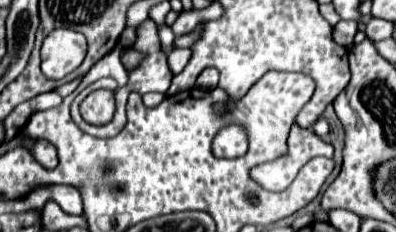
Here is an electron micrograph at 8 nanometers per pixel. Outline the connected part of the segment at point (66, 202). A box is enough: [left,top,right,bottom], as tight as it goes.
[58,184,81,215]

